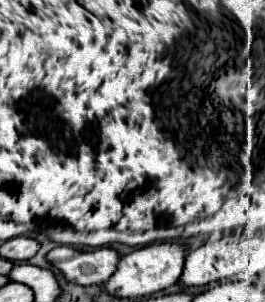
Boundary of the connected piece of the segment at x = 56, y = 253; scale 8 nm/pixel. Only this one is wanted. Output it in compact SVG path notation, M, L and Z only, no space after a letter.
M58 245L48 251L46 261L56 267L66 281L76 285L104 285L110 273L116 271L118 255L112 249L78 251L66 245Z

